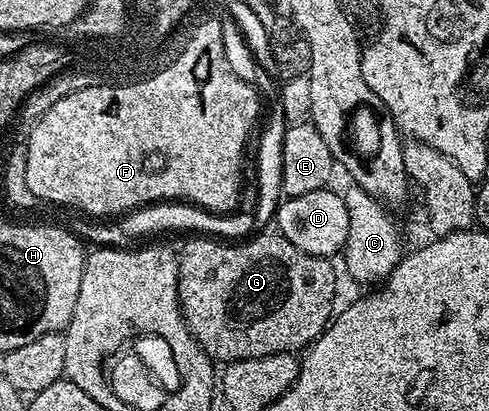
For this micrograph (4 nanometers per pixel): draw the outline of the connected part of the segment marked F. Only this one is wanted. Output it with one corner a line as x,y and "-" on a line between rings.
207,19
204,20
204,23
206,24
206,32
198,35
198,40
197,42
193,42
190,52
184,54
184,58
180,58
180,62
176,62
176,66
172,66
172,70
168,70
168,74
160,74
160,78
156,78
156,82
144,82
144,86
128,86
128,90
83,90
81,92
70,92
68,96
63,96
62,100
59,100
38,119
26,139
26,145
28,147
28,155
26,156
26,184
30,186
31,192
34,192
35,196
38,196
45,203
61,202
64,206
77,206
78,209
85,210
88,214
114,214
113,216
120,216
125,212
133,211
151,203
167,203
169,200
179,200
181,203
189,203
195,207
201,207
206,211
211,211
214,215
227,215
229,212
235,211
240,206
238,205
240,202
240,165
246,159
246,152
240,149
240,142
244,142
244,137
248,135
248,122
252,122
254,115
256,115
256,98
252,98
252,94
256,89
250,84
246,84
244,80
240,80
237,73
230,68
222,44
222,28

